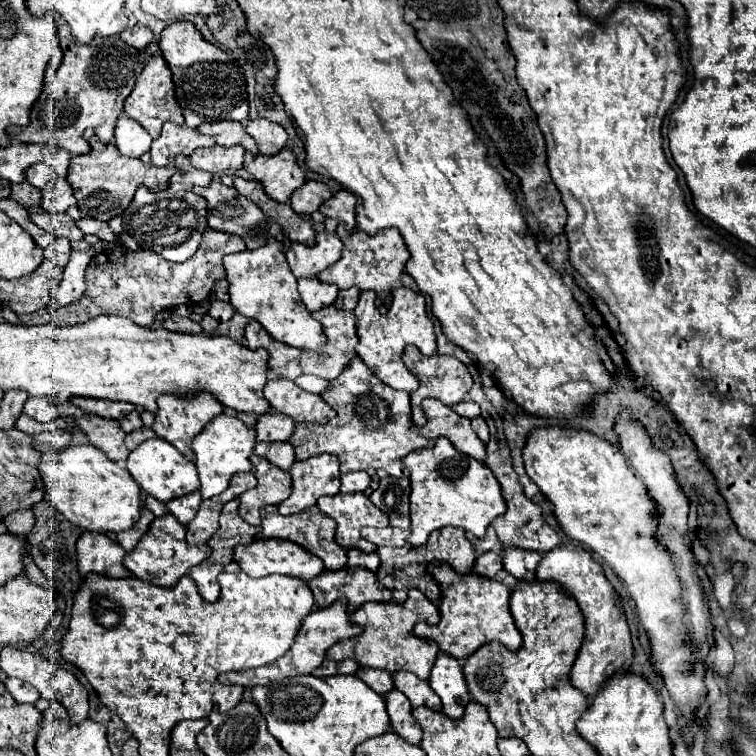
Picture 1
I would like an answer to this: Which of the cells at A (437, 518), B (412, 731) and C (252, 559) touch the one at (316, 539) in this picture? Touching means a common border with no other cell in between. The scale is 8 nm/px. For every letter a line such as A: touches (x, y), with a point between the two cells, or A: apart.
A: apart
B: apart
C: touches (296, 544)

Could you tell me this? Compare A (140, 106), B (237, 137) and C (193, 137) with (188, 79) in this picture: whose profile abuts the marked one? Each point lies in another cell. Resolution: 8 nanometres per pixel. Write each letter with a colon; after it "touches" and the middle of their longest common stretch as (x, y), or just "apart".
A: touches (173, 86)
B: touches (222, 120)
C: touches (189, 127)

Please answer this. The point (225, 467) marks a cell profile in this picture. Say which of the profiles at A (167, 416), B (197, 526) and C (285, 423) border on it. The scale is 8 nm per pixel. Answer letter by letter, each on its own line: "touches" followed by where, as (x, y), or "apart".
A: touches (198, 435)
B: touches (212, 496)
C: touches (255, 434)

